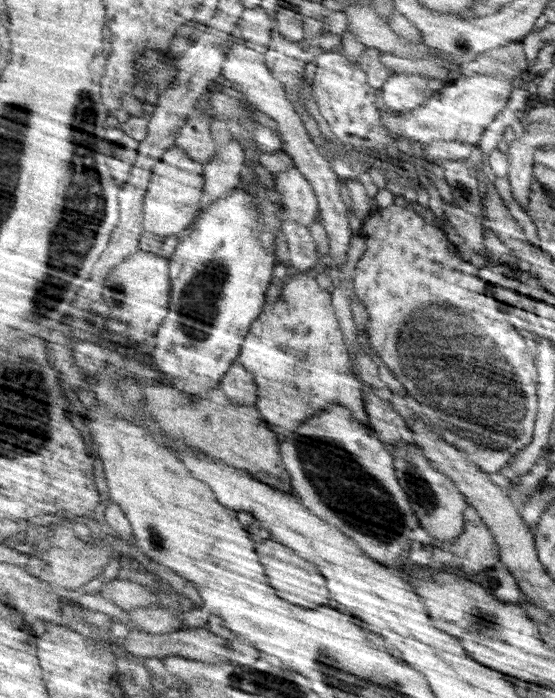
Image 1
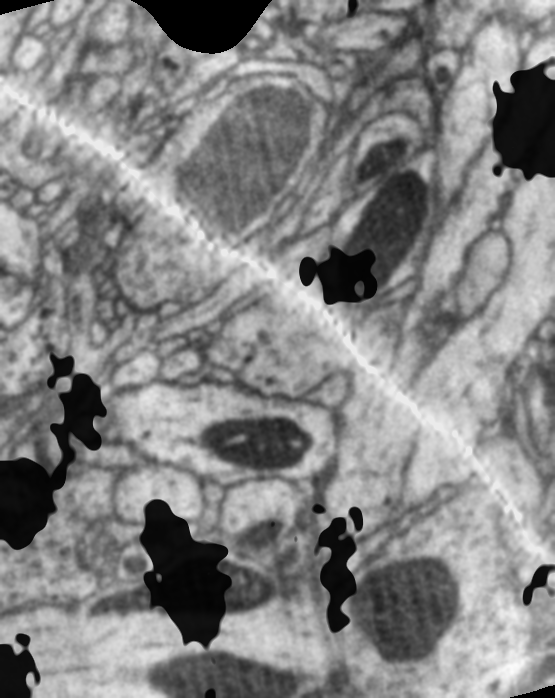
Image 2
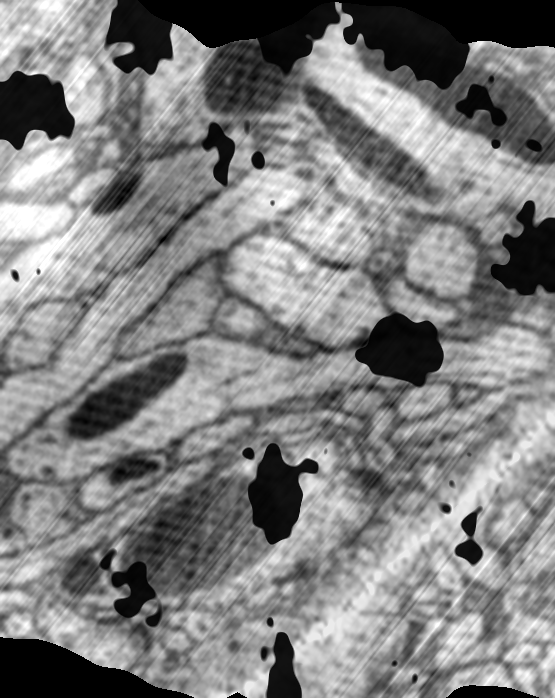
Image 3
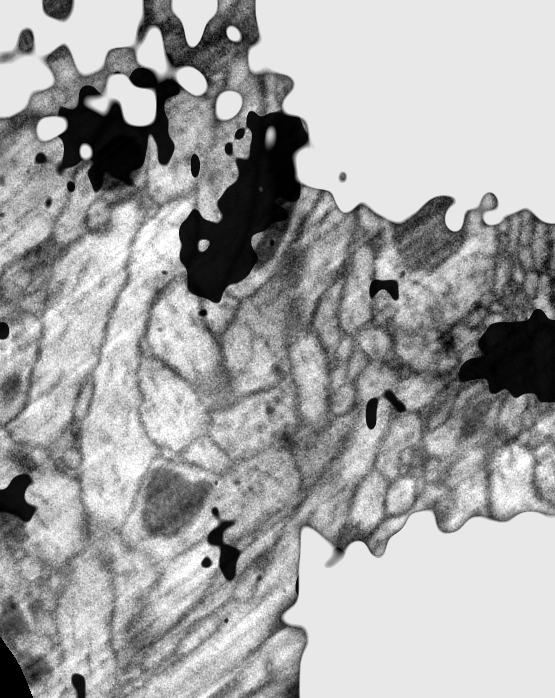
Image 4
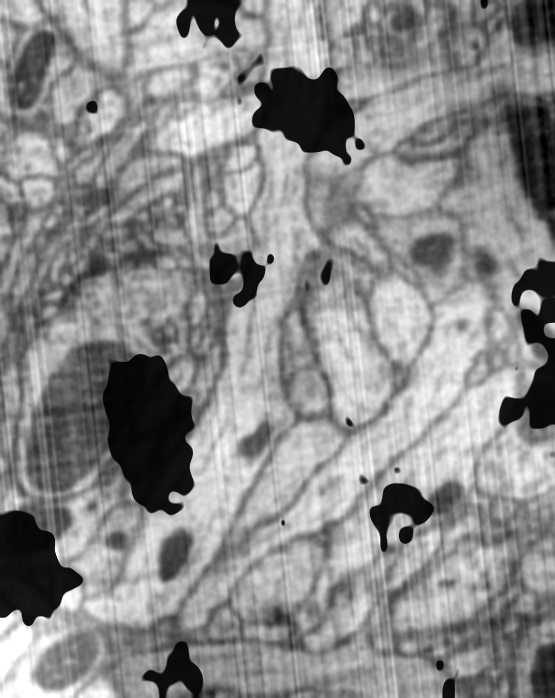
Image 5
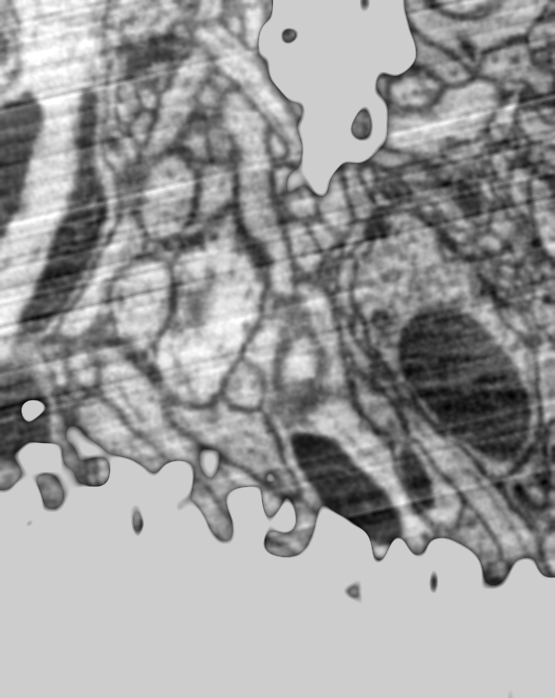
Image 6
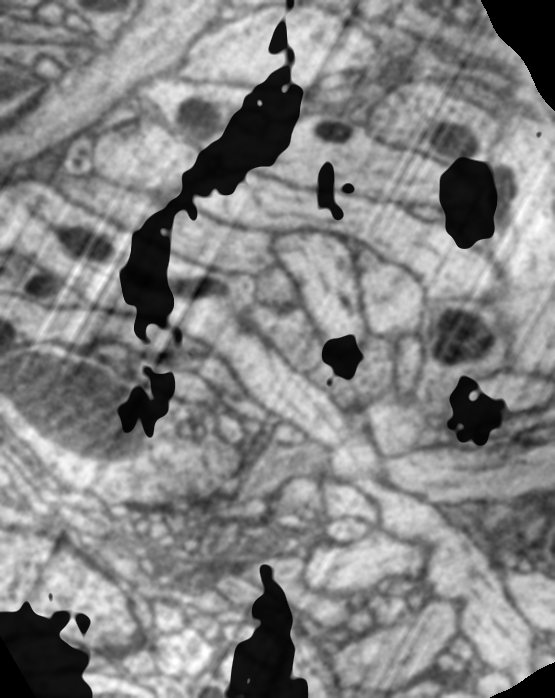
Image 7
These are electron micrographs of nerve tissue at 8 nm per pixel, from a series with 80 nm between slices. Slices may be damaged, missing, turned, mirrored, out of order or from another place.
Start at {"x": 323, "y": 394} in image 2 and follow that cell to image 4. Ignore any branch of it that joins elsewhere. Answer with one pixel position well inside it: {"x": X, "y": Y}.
{"x": 221, "y": 308}

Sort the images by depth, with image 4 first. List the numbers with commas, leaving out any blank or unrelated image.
4, 7, 5, 3, 6, 1, 2

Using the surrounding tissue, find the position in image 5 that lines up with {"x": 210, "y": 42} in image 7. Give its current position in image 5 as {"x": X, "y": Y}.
{"x": 396, "y": 640}

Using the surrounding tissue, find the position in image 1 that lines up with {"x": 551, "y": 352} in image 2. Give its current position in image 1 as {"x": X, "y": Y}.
{"x": 195, "y": 620}

